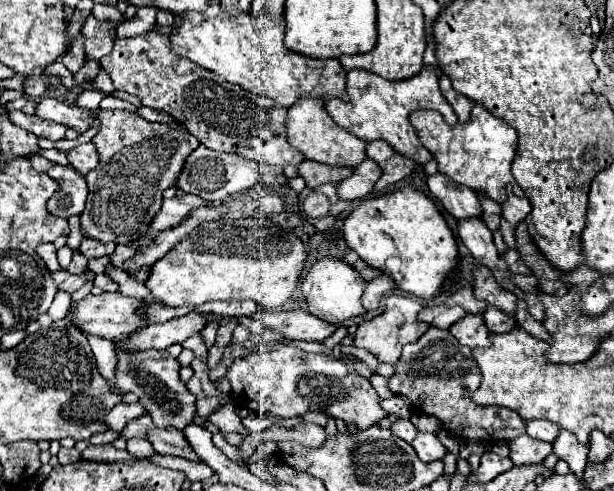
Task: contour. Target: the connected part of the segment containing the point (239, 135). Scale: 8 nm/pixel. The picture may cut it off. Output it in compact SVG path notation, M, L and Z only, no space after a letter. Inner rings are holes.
M146 32L134 38L116 38L114 48L100 60L102 70L112 78L116 90L140 98L148 108L168 112L190 130L202 144L218 152L236 152L270 166L298 166L304 154L286 142L286 108L272 98L230 84L226 78L176 56L168 46L168 36Z

